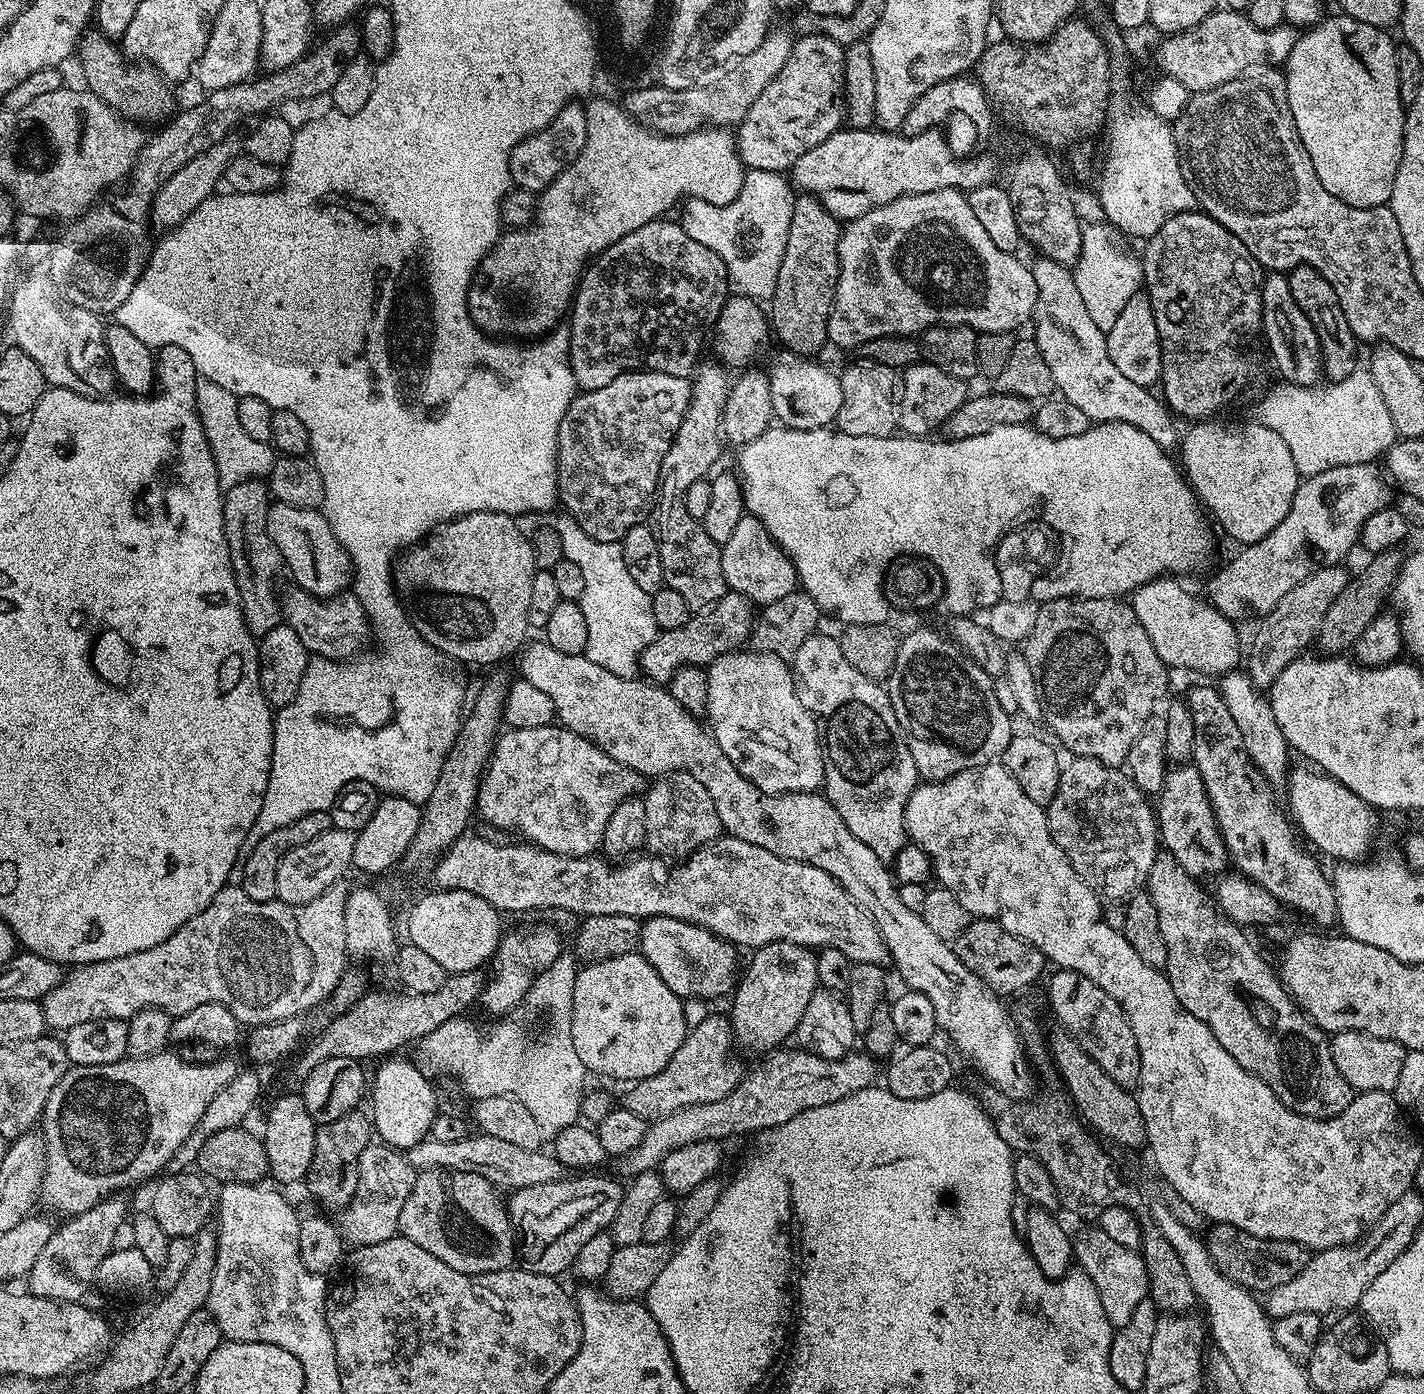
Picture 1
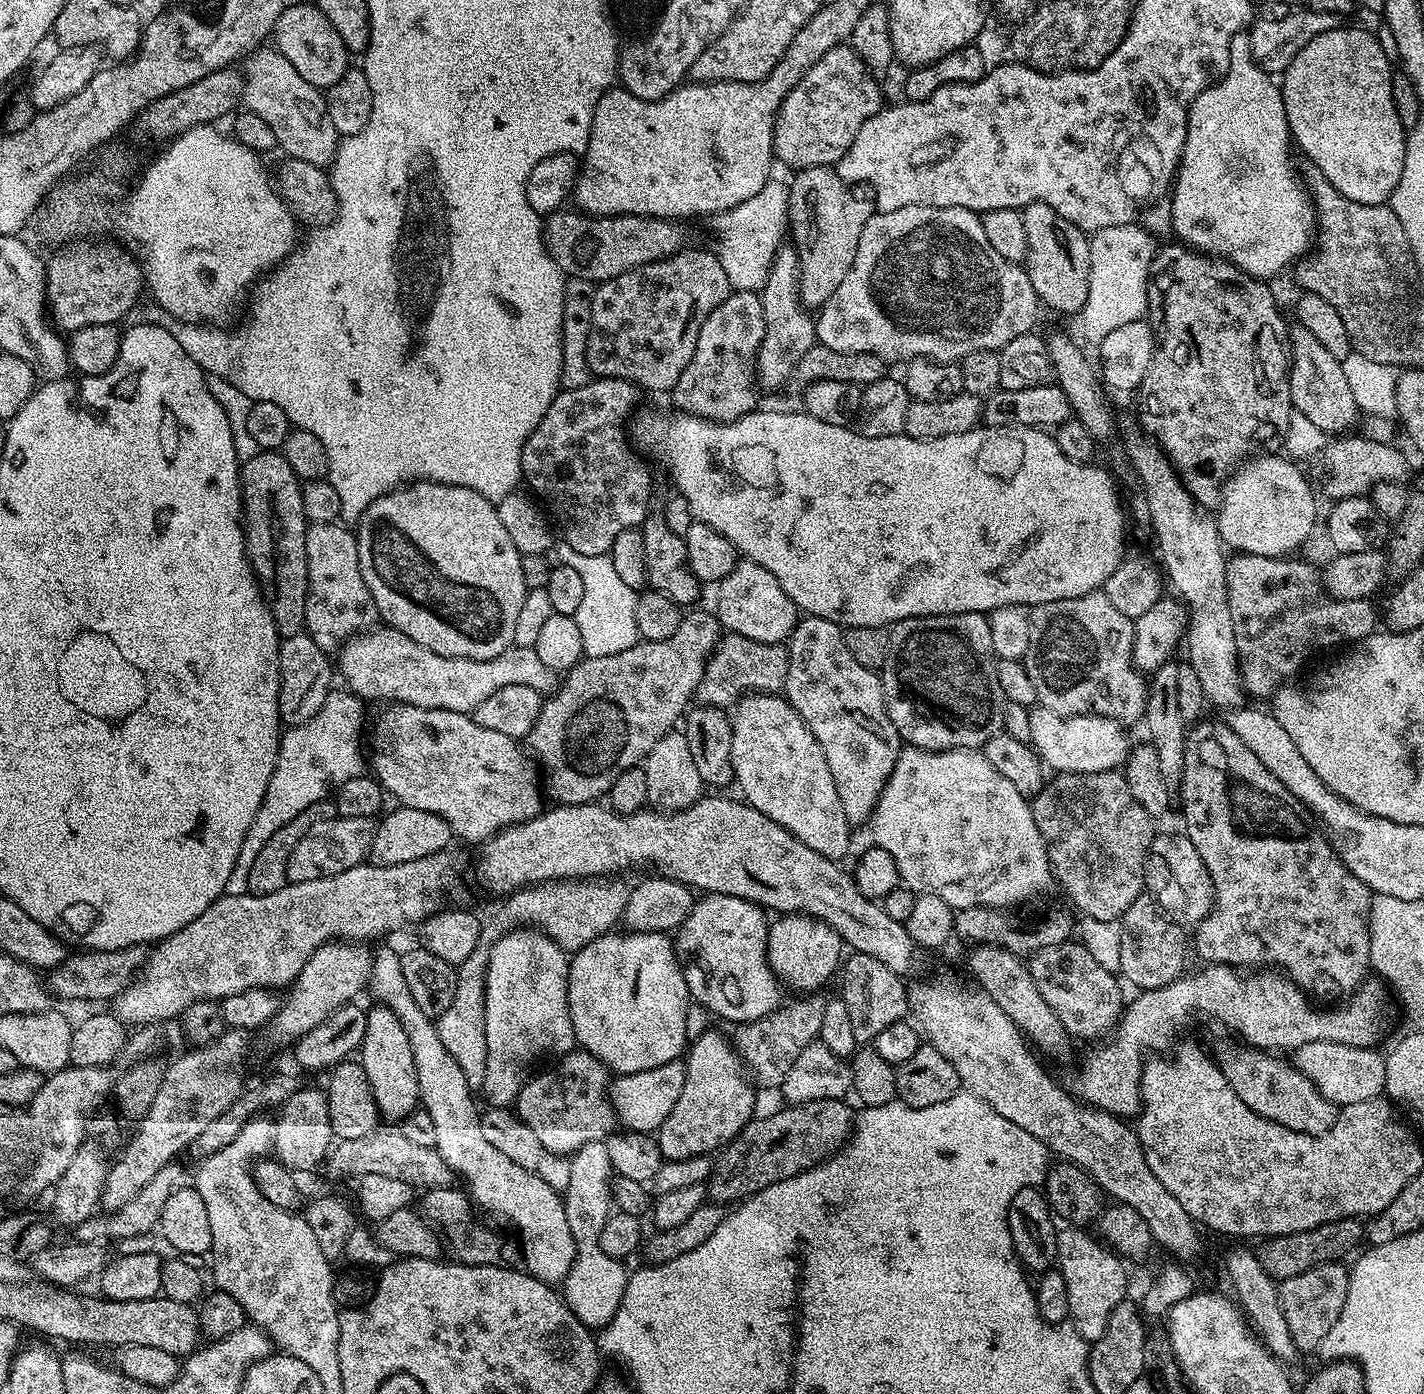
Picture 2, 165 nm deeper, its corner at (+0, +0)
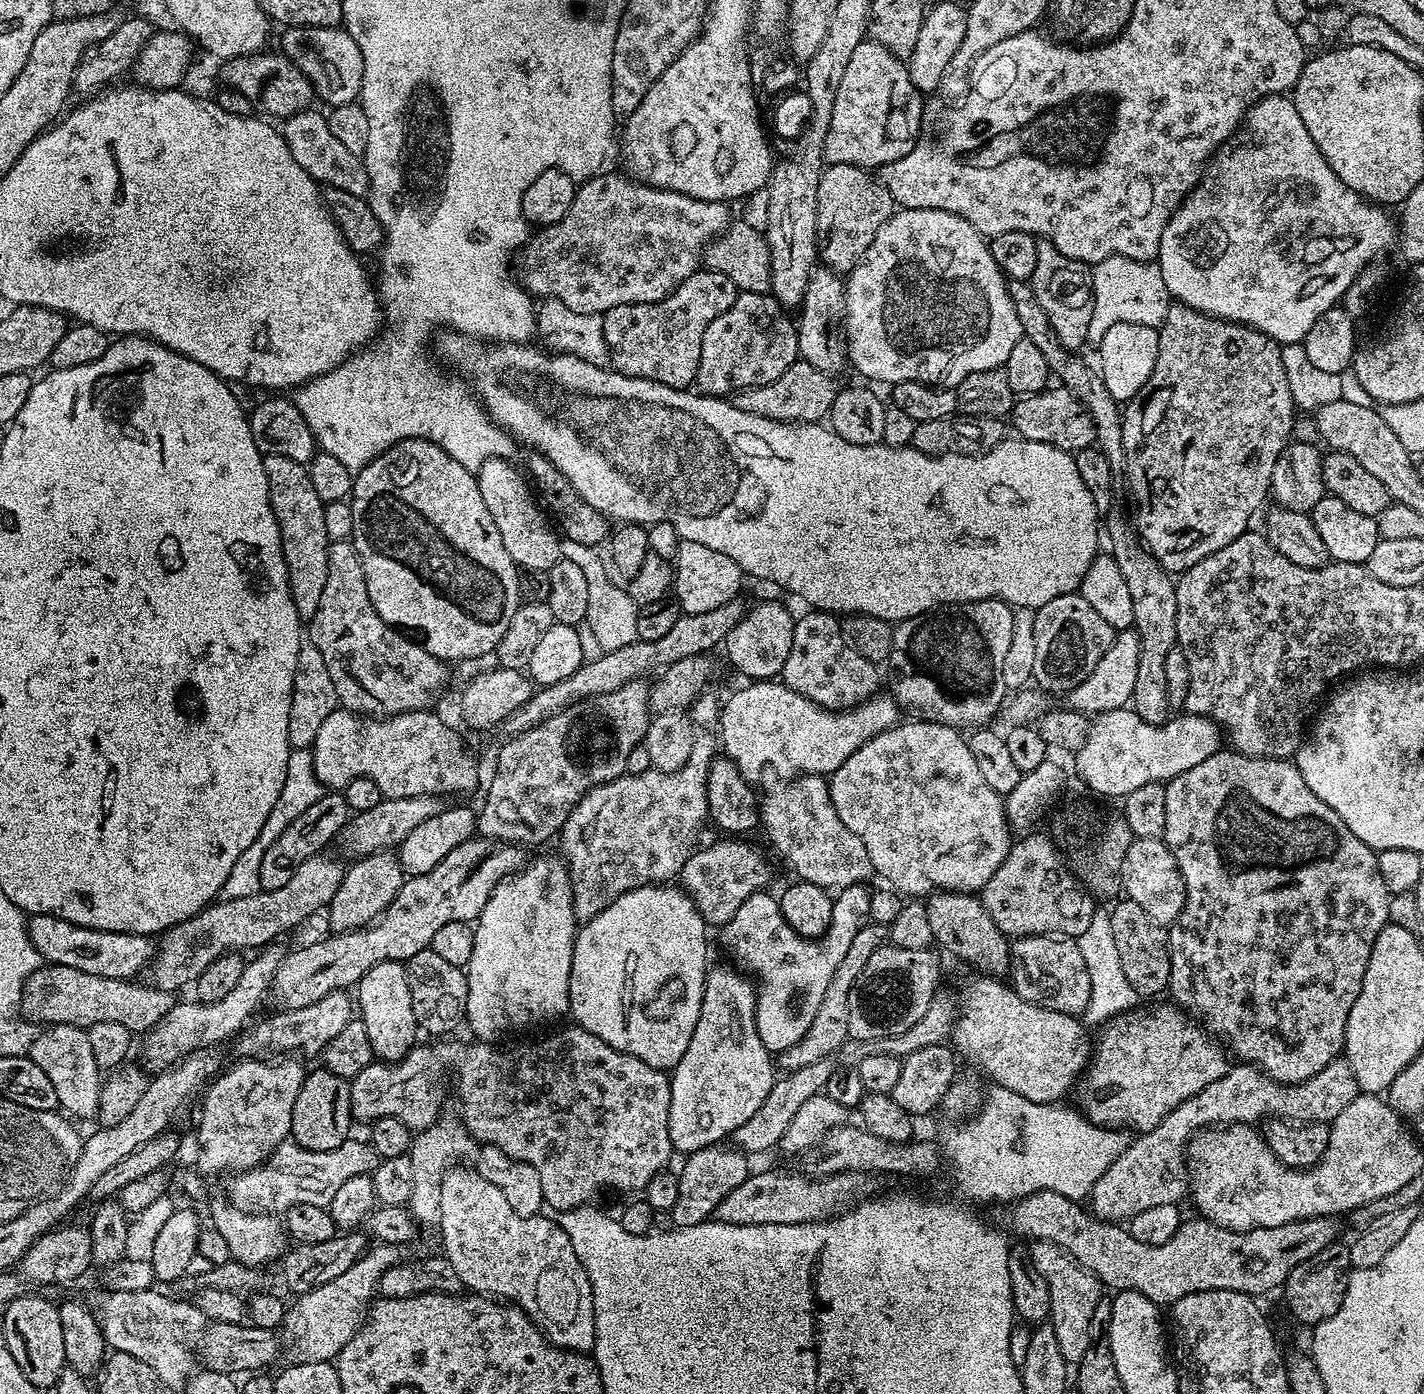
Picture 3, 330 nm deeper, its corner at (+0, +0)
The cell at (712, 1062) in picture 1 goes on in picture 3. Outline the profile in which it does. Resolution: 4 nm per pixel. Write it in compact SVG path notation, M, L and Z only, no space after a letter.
M871 927L858 930L858 934L850 942L838 970L834 970L834 978L830 978L830 986L826 986L826 995L822 997L822 1006L818 1006L818 1014L814 1014L814 1022L810 1022L810 1030L794 1046L779 1053L778 1064L784 1072L802 1070L802 1066L810 1066L810 1062L818 1062L818 1058L835 1057L849 1043L848 1027L850 1026L850 990L854 990L854 982L858 982L858 974L862 974L862 966L870 958L874 947Z

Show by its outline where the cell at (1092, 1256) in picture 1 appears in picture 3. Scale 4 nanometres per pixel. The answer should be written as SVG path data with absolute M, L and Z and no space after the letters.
M1031 1241L1030 1255L1038 1274L1042 1274L1042 1278L1046 1278L1046 1286L1050 1286L1048 1320L1055 1336L1058 1337L1062 1358L1066 1358L1069 1365L1075 1366L1094 1343L1092 1319L1095 1318L1096 1311L1100 1308L1101 1282L1093 1272L1083 1268L1077 1260L1072 1259L1067 1252L1063 1252L1054 1242Z

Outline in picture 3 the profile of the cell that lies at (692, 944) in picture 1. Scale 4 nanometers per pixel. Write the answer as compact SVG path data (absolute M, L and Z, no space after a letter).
M862 883L839 889L832 902L830 926L826 934L815 938L799 936L790 922L782 918L779 899L770 893L765 890L750 894L719 932L725 950L737 960L733 961L754 977L758 1034L768 1052L779 1054L810 1030L810 1022L814 1022L814 1014L822 1006L826 986L830 986L830 978L834 978L834 970L838 970L850 942L858 930L869 927L872 888Z

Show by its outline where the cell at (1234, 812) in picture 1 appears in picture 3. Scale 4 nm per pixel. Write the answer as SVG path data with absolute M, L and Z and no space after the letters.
M1235 750L1215 752L1206 762L1198 762L1182 774L1164 784L1166 790L1166 830L1162 837L1173 852L1174 862L1185 884L1185 905L1168 928L1170 946L1170 982L1168 992L1179 1007L1202 1021L1203 1027L1213 1037L1228 1043L1230 1051L1240 1062L1254 1062L1261 1072L1279 1084L1301 1084L1318 1070L1330 1066L1344 1051L1346 1022L1350 1009L1358 1002L1362 990L1362 978L1366 978L1366 966L1370 962L1370 950L1378 934L1390 922L1388 901L1390 893L1378 870L1376 852L1310 786L1302 779L1291 759L1271 760L1269 756L1243 756Z

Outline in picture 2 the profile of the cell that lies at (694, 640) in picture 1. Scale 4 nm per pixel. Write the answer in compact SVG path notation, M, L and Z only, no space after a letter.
M689 611L687 615L685 615L683 622L678 626L678 630L674 630L672 637L662 638L662 642L640 640L634 646L630 646L630 650L622 650L619 654L590 656L578 661L571 670L563 673L556 691L551 693L551 695L541 703L538 722L534 722L530 734L526 737L526 744L530 752L530 747L532 747L533 753L531 752L531 755L538 761L539 767L546 777L547 795L549 792L549 794L556 799L553 801L555 801L557 805L591 804L599 801L601 798L607 797L609 790L614 786L614 778L618 778L618 774L622 774L622 770L630 770L631 768L637 767L637 765L643 761L644 757L647 756L648 751L654 746L654 742L658 742L658 738L662 738L668 732L673 731L673 729L677 727L681 717L687 713L690 707L690 701L695 697L696 688L702 682L702 674L706 670L708 659L712 656L712 651L720 645L720 637L722 635L720 621L716 619L711 611L691 612L692 611Z

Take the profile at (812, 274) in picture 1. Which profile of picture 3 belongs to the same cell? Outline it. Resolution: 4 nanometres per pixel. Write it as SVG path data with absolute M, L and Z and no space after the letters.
M828 164L821 171L818 190L818 256L823 267L847 274L863 258L874 234L882 230L894 211L892 195L869 169L849 164Z

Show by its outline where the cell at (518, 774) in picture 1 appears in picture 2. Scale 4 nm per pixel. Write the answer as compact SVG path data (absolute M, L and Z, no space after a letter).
M389 703L385 708L388 709L376 720L370 768L373 768L371 771L380 787L391 799L392 796L396 799L397 805L438 814L438 818L450 826L453 837L460 839L461 836L464 840L475 842L489 840L502 828L510 828L513 824L521 824L540 815L542 780L537 765L517 741L511 740L506 734L498 734L498 730L486 730L486 726L478 726L471 715L462 712L394 703Z

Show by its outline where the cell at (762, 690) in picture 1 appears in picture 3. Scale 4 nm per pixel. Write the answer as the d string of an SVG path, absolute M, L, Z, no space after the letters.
M797 775L776 784L759 805L762 828L768 831L772 844L799 879L814 886L839 890L862 884L873 875L870 854L862 846L862 838L846 830L838 810L834 810L828 793L828 780L823 776Z

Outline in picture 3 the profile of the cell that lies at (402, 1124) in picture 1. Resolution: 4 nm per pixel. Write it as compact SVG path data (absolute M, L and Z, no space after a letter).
M399 960L378 962L378 966L366 970L366 974L355 989L354 996L358 1001L359 1019L364 1021L366 1034L370 1037L373 1057L380 1062L401 1060L418 1040L414 1002L410 1002L407 967Z

